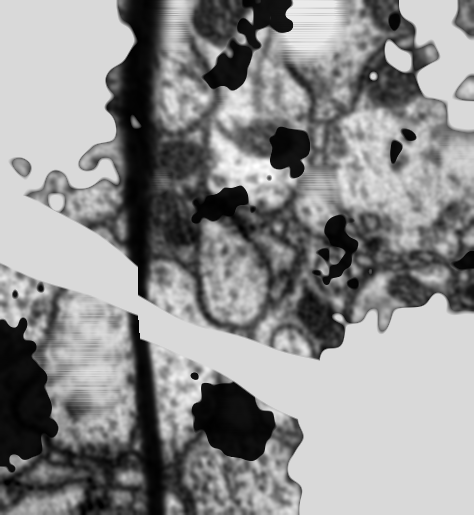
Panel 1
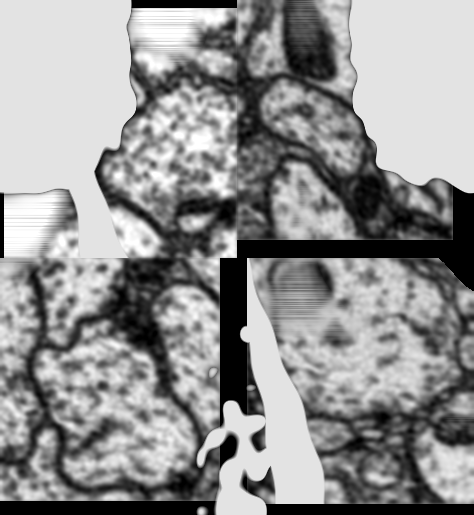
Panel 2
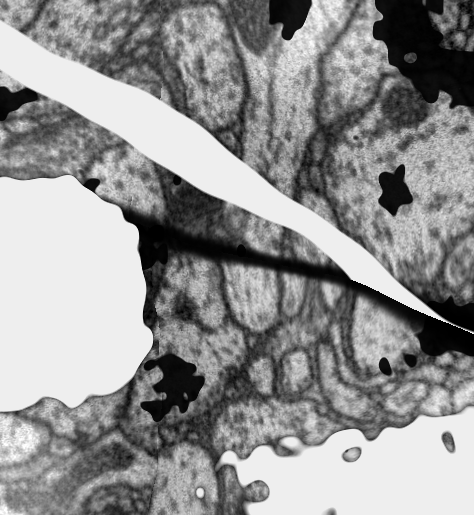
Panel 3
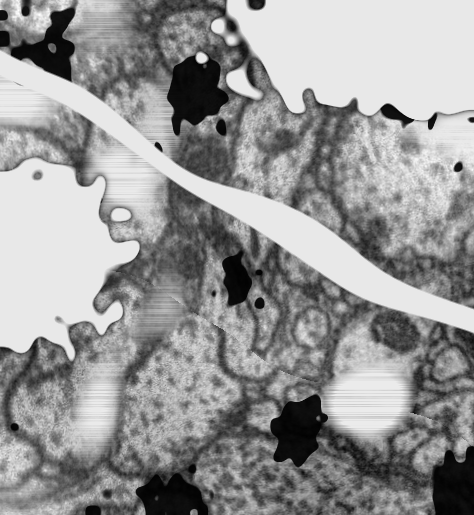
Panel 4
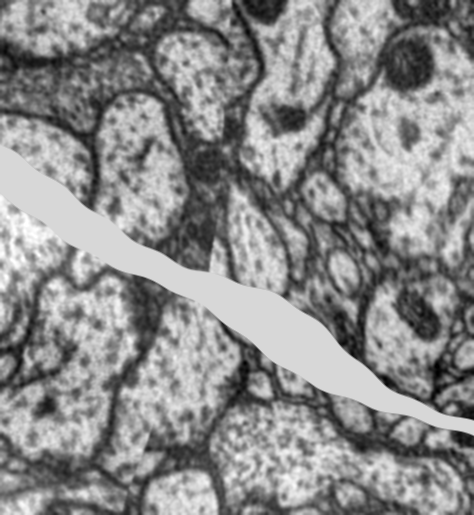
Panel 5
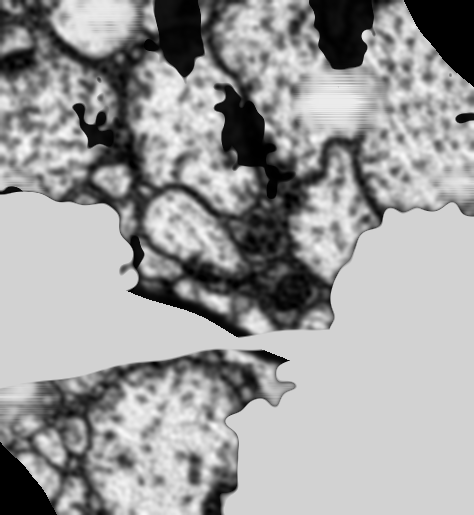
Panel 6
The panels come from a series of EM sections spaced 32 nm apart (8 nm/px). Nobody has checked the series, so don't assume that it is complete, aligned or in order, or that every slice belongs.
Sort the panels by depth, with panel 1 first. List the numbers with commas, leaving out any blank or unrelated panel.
1, 5, 4, 2, 6, 3

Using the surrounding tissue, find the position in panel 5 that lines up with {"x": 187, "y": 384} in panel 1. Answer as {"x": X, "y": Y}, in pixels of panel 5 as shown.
{"x": 216, "y": 361}

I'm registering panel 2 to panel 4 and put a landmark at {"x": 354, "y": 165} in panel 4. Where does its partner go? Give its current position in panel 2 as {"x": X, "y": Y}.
{"x": 312, "y": 387}

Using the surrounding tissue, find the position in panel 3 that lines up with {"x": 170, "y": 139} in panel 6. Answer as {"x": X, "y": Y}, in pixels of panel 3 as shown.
{"x": 208, "y": 352}

